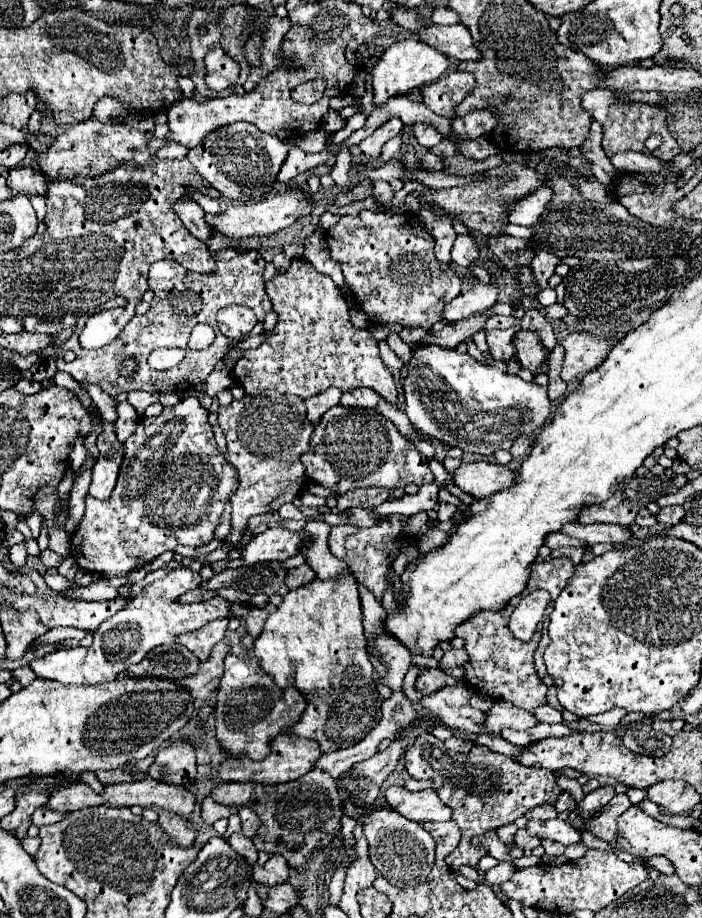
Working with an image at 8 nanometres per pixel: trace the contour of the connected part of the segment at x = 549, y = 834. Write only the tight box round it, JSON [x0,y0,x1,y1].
[526,819,582,845]

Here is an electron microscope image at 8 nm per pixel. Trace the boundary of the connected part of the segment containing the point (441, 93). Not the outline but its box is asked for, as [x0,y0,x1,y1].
[422,71,474,119]

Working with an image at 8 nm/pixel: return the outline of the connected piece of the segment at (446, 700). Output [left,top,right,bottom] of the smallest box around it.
[422,681,488,733]

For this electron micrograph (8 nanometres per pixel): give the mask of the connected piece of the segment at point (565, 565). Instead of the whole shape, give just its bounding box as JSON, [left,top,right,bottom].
[526,557,574,599]

